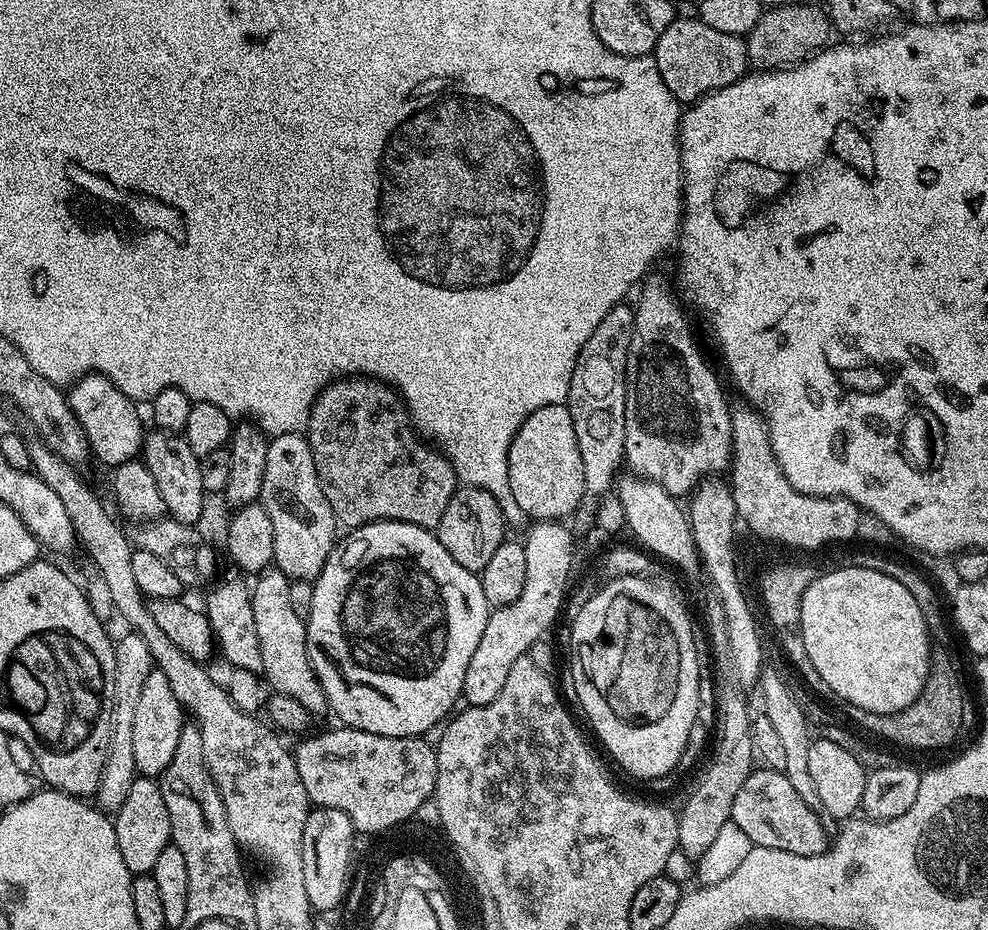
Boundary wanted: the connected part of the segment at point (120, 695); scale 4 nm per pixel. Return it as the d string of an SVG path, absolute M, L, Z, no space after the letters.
M125 631L121 640L115 641L114 647L114 702L112 703L112 721L110 722L110 738L106 762L102 766L102 778L98 782L95 803L105 813L114 814L126 802L126 793L136 781L138 775L134 766L134 746L130 743L134 731L134 710L138 706L138 698L146 683L146 678L154 670L150 646L134 631Z

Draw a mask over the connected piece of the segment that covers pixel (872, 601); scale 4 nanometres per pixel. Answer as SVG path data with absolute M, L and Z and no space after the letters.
M836 568L833 572L821 571L802 594L800 633L806 654L818 670L818 678L830 686L832 696L844 704L853 704L874 714L894 714L906 710L918 694L930 671L930 635L922 610L913 595L897 579L878 570Z

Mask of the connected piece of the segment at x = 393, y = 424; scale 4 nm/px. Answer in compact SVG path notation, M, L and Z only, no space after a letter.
M350 376L333 380L320 392L320 397L314 402L310 410L310 418L306 429L310 454L314 454L314 470L318 474L318 486L322 486L322 494L326 494L326 502L330 502L330 510L336 515L337 525L345 529L361 528L364 524L373 524L379 520L397 520L413 524L419 528L434 530L438 522L442 522L442 514L446 506L450 506L450 498L456 492L458 481L456 471L452 469L452 461L443 452L437 450L431 443L425 442L420 433L412 426L412 417L408 414L408 408L400 399L400 393L390 384L382 380L374 380L367 376Z

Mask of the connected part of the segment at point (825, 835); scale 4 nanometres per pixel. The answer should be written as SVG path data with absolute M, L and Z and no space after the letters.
M757 767L742 782L742 790L734 794L730 821L757 848L786 850L790 854L820 856L830 847L830 832L825 828L821 813L802 802L802 797L790 786L783 771Z

